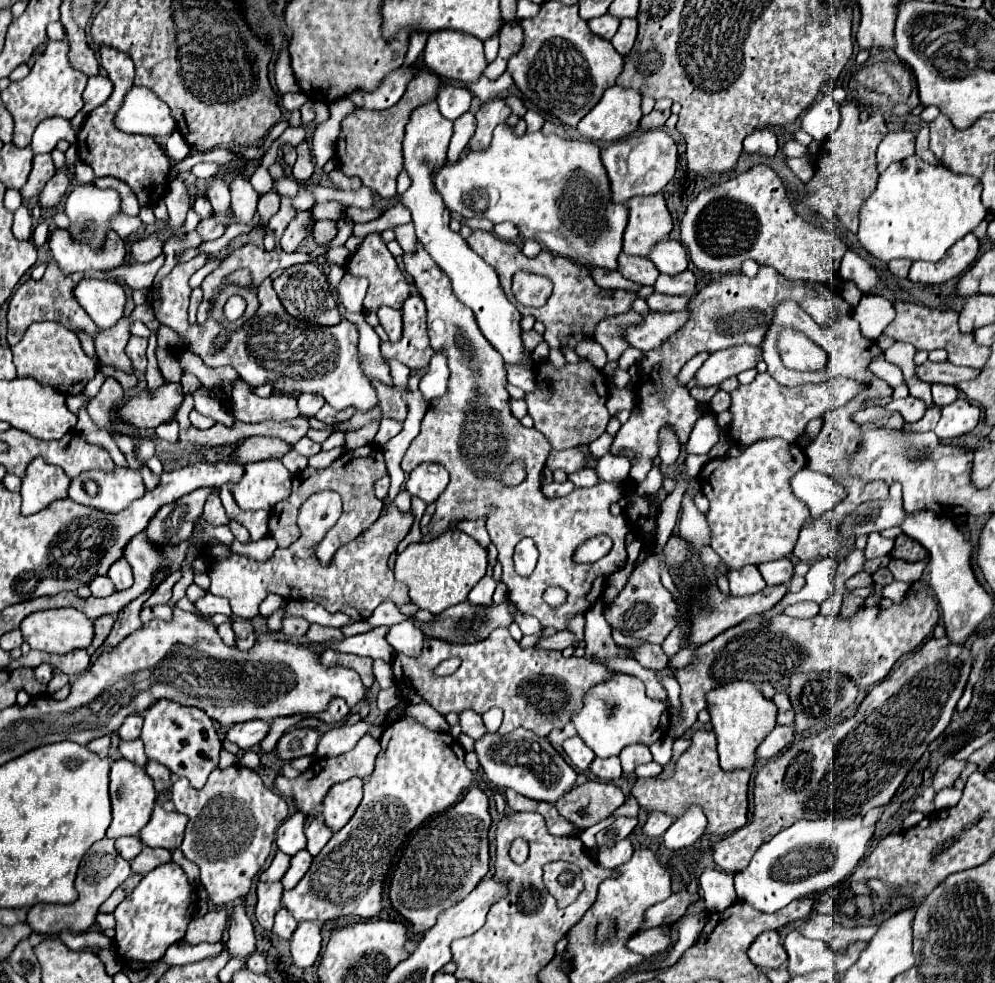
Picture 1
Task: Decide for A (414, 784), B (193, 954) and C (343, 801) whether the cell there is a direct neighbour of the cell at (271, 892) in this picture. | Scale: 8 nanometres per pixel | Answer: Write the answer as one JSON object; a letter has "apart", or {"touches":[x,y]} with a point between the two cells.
{"A":{"touches":[281,898]},"B":"apart","C":"apart"}

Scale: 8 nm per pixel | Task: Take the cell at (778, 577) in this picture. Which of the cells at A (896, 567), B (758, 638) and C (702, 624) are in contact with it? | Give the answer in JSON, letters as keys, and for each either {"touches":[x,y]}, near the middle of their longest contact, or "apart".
{"A":"apart","B":"apart","C":{"touches":[775,584]}}

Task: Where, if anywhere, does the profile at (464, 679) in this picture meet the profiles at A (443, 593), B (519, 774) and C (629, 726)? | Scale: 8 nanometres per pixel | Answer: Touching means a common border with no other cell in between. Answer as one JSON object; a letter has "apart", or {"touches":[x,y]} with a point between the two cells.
{"A":"apart","B":{"touches":[524,728]},"C":{"touches":[586,692]}}

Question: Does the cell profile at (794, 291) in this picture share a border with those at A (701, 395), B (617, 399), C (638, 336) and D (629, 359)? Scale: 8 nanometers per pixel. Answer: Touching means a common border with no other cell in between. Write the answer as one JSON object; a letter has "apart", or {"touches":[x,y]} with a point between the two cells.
{"A":{"touches":[693,397]},"B":{"touches":[636,397]},"C":{"touches":[671,334]},"D":{"touches":[641,358]}}

